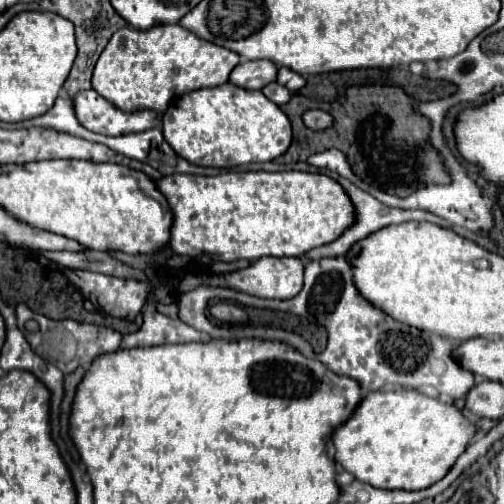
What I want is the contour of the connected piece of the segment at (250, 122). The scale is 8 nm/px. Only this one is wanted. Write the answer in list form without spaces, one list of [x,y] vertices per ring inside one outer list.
[[[225,82],[223,86],[197,90],[195,94],[185,94],[183,98],[175,100],[175,106],[163,114],[163,136],[169,142],[169,146],[187,162],[197,166],[211,166],[211,168],[231,168],[239,164],[249,162],[269,162],[277,156],[285,154],[291,146],[291,122],[285,116],[285,112],[265,98],[263,92],[253,92],[239,88],[231,82]]]

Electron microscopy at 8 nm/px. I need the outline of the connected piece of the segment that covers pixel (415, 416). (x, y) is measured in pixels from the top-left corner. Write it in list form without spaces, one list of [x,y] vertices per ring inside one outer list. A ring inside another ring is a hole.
[[[391,390],[365,394],[351,418],[333,430],[331,440],[335,446],[335,462],[353,474],[355,480],[375,488],[423,490],[447,474],[455,458],[467,448],[475,430],[475,424],[453,404],[443,404],[435,398],[419,394],[417,390]]]

